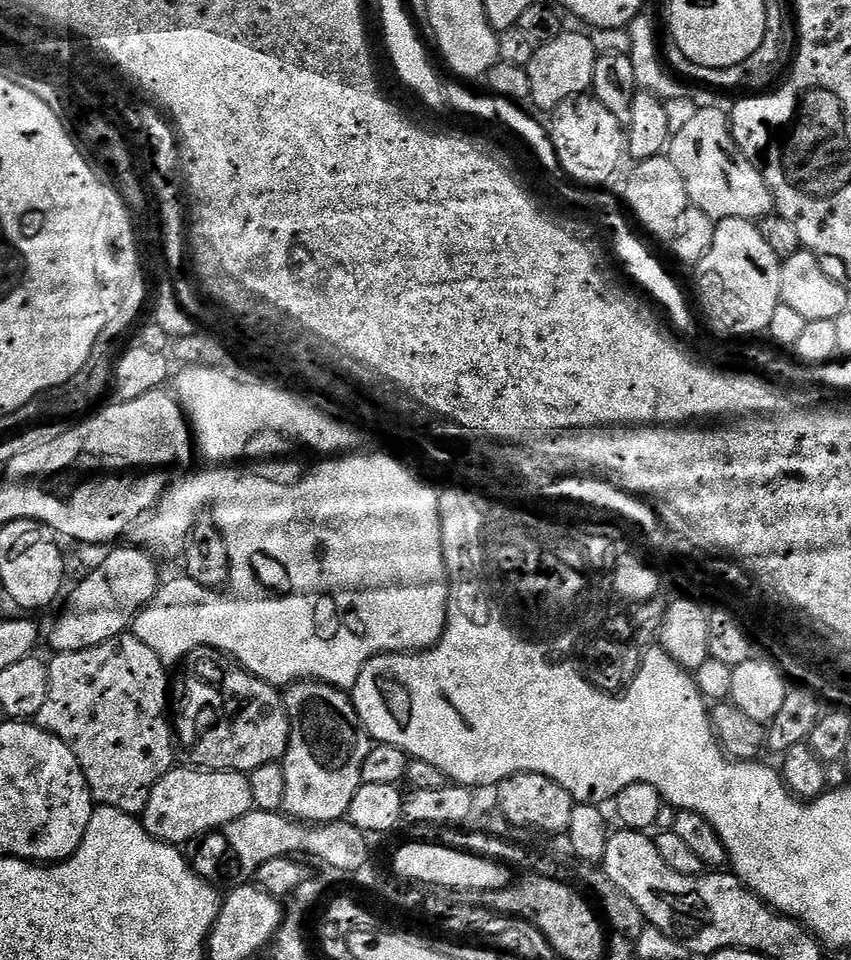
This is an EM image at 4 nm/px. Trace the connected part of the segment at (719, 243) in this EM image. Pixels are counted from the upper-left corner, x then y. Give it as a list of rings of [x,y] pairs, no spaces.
[[[726,218],[725,220],[717,223],[716,229],[714,230],[714,242],[710,246],[710,250],[706,254],[706,258],[702,258],[702,262],[695,265],[694,272],[696,272],[696,292],[698,301],[706,306],[706,314],[710,322],[715,322],[716,325],[722,330],[727,330],[730,335],[735,332],[747,332],[750,338],[757,335],[757,328],[760,330],[767,330],[770,326],[770,314],[776,307],[779,306],[780,302],[780,265],[782,263],[781,257],[774,254],[774,250],[770,250],[770,245],[766,243],[766,238],[762,238],[759,227],[753,221],[743,220],[742,218]]]

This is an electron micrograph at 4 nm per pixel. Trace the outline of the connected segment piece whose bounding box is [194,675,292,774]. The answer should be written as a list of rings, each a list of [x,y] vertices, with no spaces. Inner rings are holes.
[[[252,675],[249,679],[241,684],[241,691],[245,695],[245,701],[242,702],[242,710],[238,710],[238,714],[234,716],[234,722],[229,728],[226,725],[220,725],[216,732],[212,732],[207,736],[208,746],[217,746],[224,749],[221,756],[206,756],[200,754],[195,757],[195,767],[201,770],[211,770],[213,772],[242,772],[250,773],[258,766],[266,766],[283,761],[288,743],[290,742],[290,718],[286,714],[286,706],[284,705],[284,697],[273,685],[266,680],[258,680]]]

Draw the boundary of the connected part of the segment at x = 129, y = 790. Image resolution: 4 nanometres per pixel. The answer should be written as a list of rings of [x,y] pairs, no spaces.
[[[125,634],[115,636],[106,642],[102,642],[93,648],[86,650],[78,650],[77,652],[58,652],[47,661],[48,677],[50,678],[50,690],[46,694],[46,703],[42,705],[42,710],[38,710],[35,716],[35,723],[39,724],[42,730],[46,730],[50,734],[54,734],[62,742],[66,742],[66,746],[70,746],[70,750],[74,754],[74,758],[78,758],[78,766],[82,766],[82,774],[86,774],[86,782],[92,791],[93,801],[97,805],[105,808],[113,808],[114,810],[122,810],[128,812],[131,816],[139,817],[144,811],[146,802],[150,798],[150,790],[154,790],[163,776],[174,767],[172,760],[172,748],[174,752],[174,728],[170,723],[170,674],[169,669],[165,667],[158,658],[158,654],[154,650],[150,650],[145,642],[139,640],[133,634]]]

